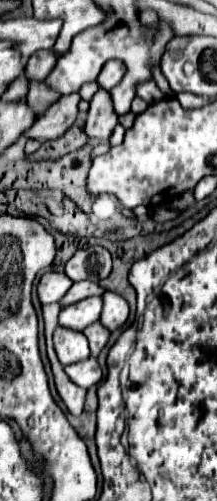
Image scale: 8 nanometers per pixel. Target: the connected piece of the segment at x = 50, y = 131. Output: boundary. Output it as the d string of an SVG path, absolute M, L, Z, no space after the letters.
M70 93L60 97L30 129L28 133L24 133L26 139L34 137L34 139L58 139L60 135L64 135L76 121L78 117L78 103L80 103L80 95L78 93Z

